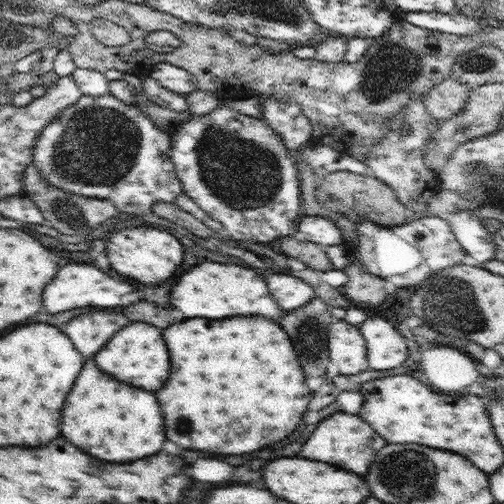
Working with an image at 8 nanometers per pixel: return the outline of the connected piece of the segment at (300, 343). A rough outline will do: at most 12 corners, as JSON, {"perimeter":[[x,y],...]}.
{"perimeter":[[317,293],[283,314],[308,378],[326,374],[334,321]]}

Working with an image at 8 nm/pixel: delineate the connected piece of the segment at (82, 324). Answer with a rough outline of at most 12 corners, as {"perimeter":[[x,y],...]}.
{"perimeter":[[98,310],[72,318],[64,332],[80,354],[94,356],[126,324]]}

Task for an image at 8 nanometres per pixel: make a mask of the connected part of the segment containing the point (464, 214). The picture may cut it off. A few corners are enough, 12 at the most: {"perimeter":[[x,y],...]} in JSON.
{"perimeter":[[463,209],[446,217],[457,241],[483,264],[495,258],[495,236]]}

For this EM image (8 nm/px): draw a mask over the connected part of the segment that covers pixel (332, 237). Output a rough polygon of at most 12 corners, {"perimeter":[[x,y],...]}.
{"perimeter":[[302,214],[301,238],[326,247],[344,241],[336,223]]}

